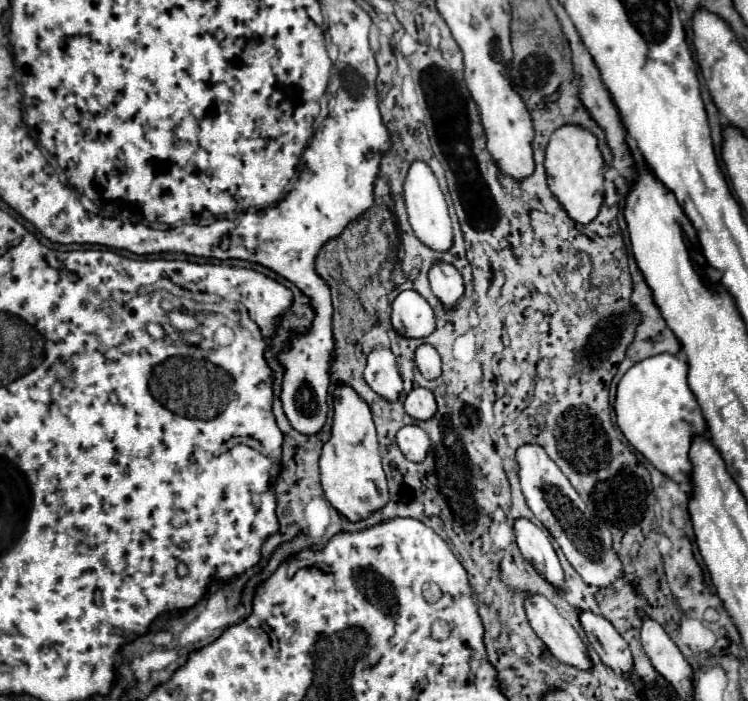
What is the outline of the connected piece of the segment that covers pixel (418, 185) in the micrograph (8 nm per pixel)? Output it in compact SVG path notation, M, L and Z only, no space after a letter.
M415 160L409 166L409 172L403 184L403 198L405 198L405 208L409 214L409 224L415 236L433 250L441 250L441 252L449 250L453 246L453 228L447 214L447 202L437 184L437 178L433 176L431 168L423 160Z

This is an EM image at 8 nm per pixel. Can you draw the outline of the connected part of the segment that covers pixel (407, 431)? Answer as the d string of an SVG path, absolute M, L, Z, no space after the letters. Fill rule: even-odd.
M409 424L403 426L397 432L397 446L401 448L401 452L405 454L407 460L413 462L421 462L429 450L429 436L425 434L425 430L421 430L417 424Z

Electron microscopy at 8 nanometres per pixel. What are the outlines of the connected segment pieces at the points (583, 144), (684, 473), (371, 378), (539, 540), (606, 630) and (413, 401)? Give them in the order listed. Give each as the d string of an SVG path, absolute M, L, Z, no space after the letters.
M573 124L561 126L551 134L551 140L545 150L545 170L547 170L547 186L551 194L557 198L561 208L569 214L571 220L579 224L589 224L603 204L603 158L597 148L597 138Z
M657 354L633 364L617 384L617 426L629 444L641 452L659 472L675 482L689 482L691 462L687 458L691 438L705 434L707 426L693 392L687 386L687 364L671 354Z
M373 348L367 356L367 366L365 366L365 382L383 398L387 400L397 400L403 382L399 374L399 364L389 348Z
M517 518L515 524L515 536L517 536L517 546L521 554L525 556L527 562L533 564L533 568L553 586L563 588L563 570L559 566L559 558L553 550L553 544L543 528L533 524L527 518Z
M589 610L579 612L579 622L581 622L583 632L585 632L587 640L591 642L593 650L599 654L601 662L605 666L613 668L617 674L627 676L633 666L633 658L631 658L627 642L613 628L613 624L609 620L605 620L603 616L597 616Z
M413 386L413 390L405 396L405 412L415 420L429 420L437 410L435 398L427 388Z

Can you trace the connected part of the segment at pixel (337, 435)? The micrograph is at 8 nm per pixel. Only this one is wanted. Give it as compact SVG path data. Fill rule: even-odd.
M337 382L333 390L333 424L331 438L321 452L321 486L331 506L349 520L367 518L389 500L371 410L367 402L345 382Z

